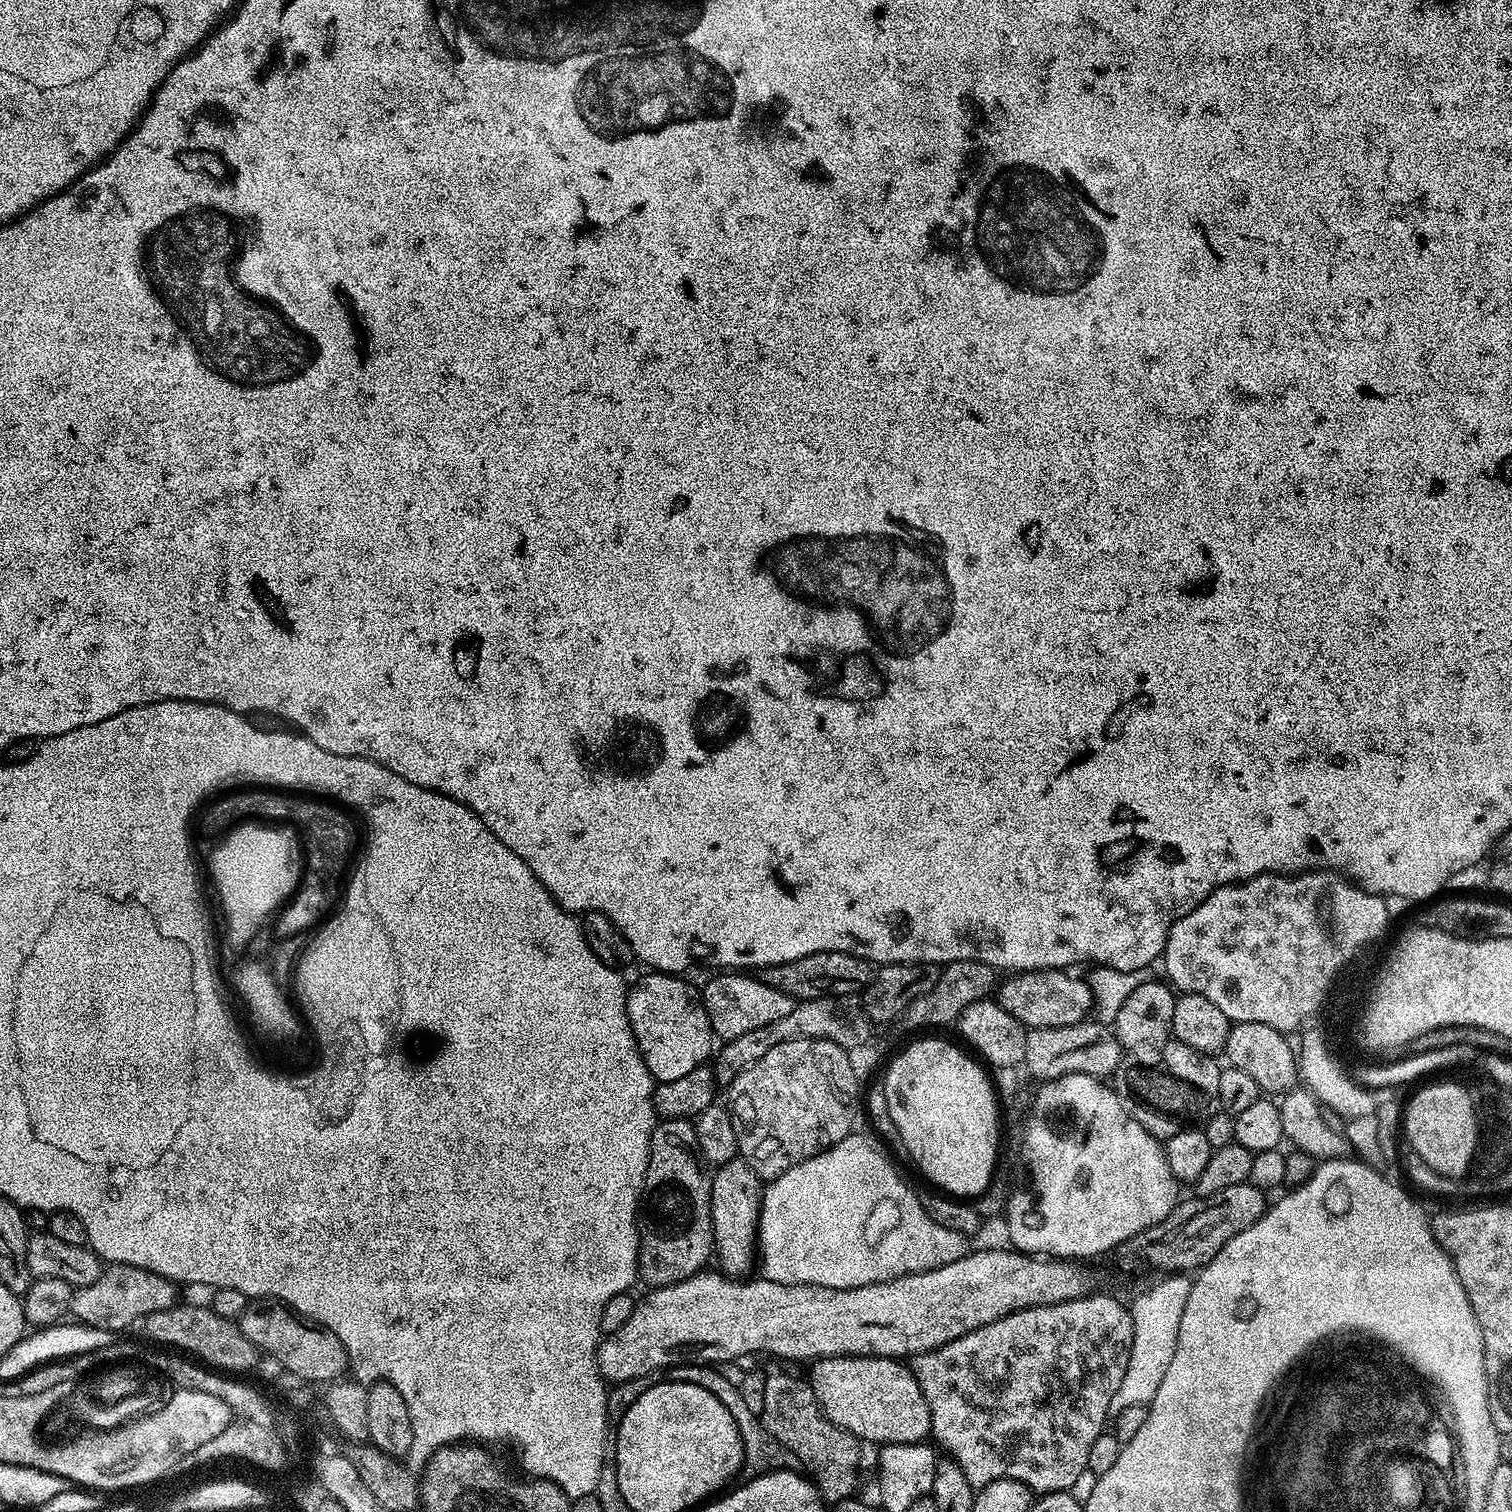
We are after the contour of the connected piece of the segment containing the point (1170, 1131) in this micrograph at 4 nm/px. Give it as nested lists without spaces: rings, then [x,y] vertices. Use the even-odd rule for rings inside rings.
[[[1121,1067],[1111,1077],[1111,1087],[1120,1097],[1122,1106],[1142,1126],[1142,1130],[1163,1142],[1169,1140],[1187,1128],[1204,1126],[1216,1112],[1221,1111],[1220,1100],[1212,1100],[1212,1096],[1204,1096],[1204,1100],[1196,1100],[1196,1092],[1192,1092],[1192,1084],[1188,1080],[1180,1080],[1171,1070],[1163,1072],[1160,1068],[1127,1068]]]

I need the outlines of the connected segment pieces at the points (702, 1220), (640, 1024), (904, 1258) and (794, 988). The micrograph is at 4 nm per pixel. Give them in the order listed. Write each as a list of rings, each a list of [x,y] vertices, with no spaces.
[[[661,1119],[652,1130],[648,1151],[648,1169],[644,1179],[644,1190],[640,1193],[638,1209],[640,1230],[638,1276],[641,1281],[645,1280],[648,1283],[649,1289],[674,1286],[709,1267],[708,1259],[713,1259],[714,1256],[712,1211],[710,1210],[711,1193],[712,1172],[709,1165],[705,1163],[702,1150],[698,1146],[695,1123],[692,1120]]]
[[[655,970],[647,974],[649,976],[628,988],[626,1010],[630,1030],[653,1081],[674,1082],[674,1078],[686,1078],[690,1070],[701,1067],[707,1061],[704,1059],[713,1055],[712,1023],[704,1009],[701,993],[697,989],[695,992],[684,978]]]
[[[859,1134],[847,1136],[833,1148],[827,1148],[809,1160],[799,1161],[793,1168],[775,1177],[765,1187],[764,1198],[760,1202],[758,1268],[759,1271],[764,1271],[761,1272],[763,1279],[773,1280],[779,1284],[817,1284],[819,1288],[857,1288],[867,1284],[881,1284],[887,1280],[897,1280],[900,1276],[908,1276],[912,1272],[929,1272],[931,1268],[940,1268],[943,1264],[954,1262],[969,1251],[970,1245],[967,1242],[969,1241],[964,1234],[932,1222],[919,1204],[917,1193],[908,1189],[907,1182],[892,1169],[891,1162],[870,1141],[863,1140]]]
[[[819,952],[818,954],[806,954],[806,958],[798,958],[794,962],[775,964],[769,968],[759,969],[759,979],[764,980],[774,990],[782,990],[782,994],[790,994],[794,1001],[817,1000],[827,996],[852,998],[863,993],[872,981],[874,965],[870,960],[864,960],[854,954],[845,952]]]

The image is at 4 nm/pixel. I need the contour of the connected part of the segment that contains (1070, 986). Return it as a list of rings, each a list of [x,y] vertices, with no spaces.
[[[1041,968],[1035,972],[1009,975],[1009,980],[999,985],[998,1003],[1006,1014],[1018,1018],[1018,1022],[1028,1030],[1079,1024],[1093,1011],[1094,1001],[1089,981],[1084,978],[1079,980],[1072,974],[1059,968]]]

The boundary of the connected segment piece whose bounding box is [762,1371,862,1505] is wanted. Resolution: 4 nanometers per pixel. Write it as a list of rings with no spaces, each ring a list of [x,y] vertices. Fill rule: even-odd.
[[[768,1372],[764,1377],[766,1382],[766,1406],[762,1413],[762,1421],[765,1430],[769,1432],[787,1450],[793,1451],[801,1459],[807,1475],[811,1477],[820,1495],[829,1505],[837,1504],[839,1500],[850,1500],[857,1495],[862,1484],[860,1478],[860,1448],[862,1441],[854,1434],[850,1434],[845,1428],[840,1428],[822,1410],[822,1406],[816,1400],[816,1391],[807,1379],[799,1380],[788,1372]]]

